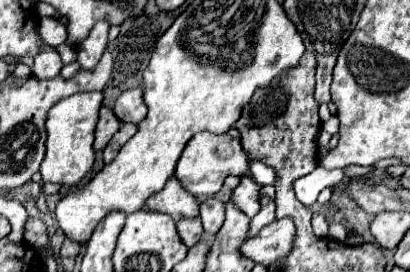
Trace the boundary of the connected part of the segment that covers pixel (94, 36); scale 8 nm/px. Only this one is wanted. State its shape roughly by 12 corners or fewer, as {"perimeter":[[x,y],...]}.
{"perimeter":[[99,21],[81,41],[77,63],[93,69],[107,47],[109,21]]}

